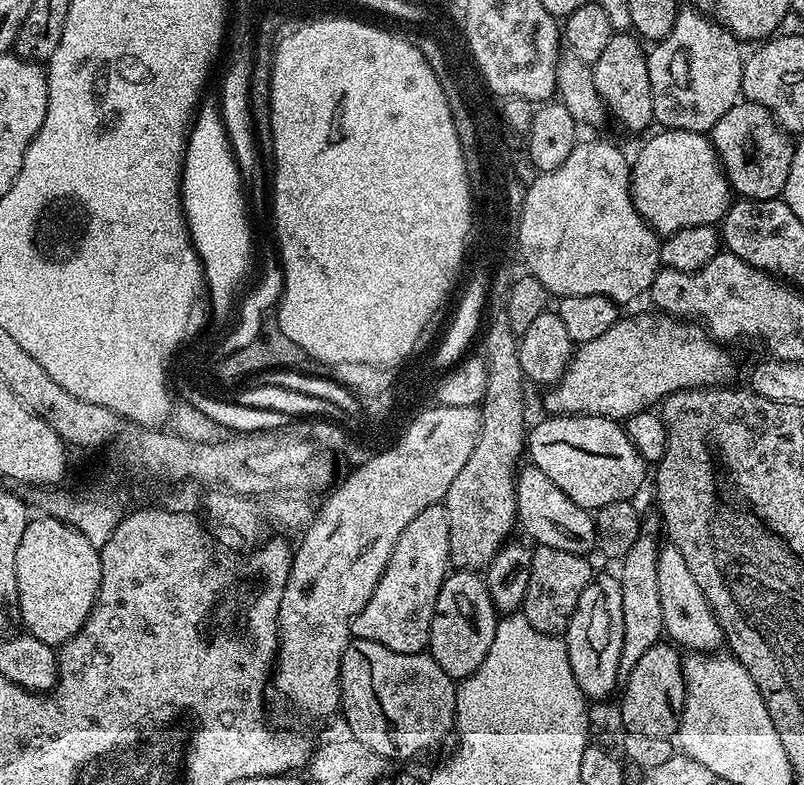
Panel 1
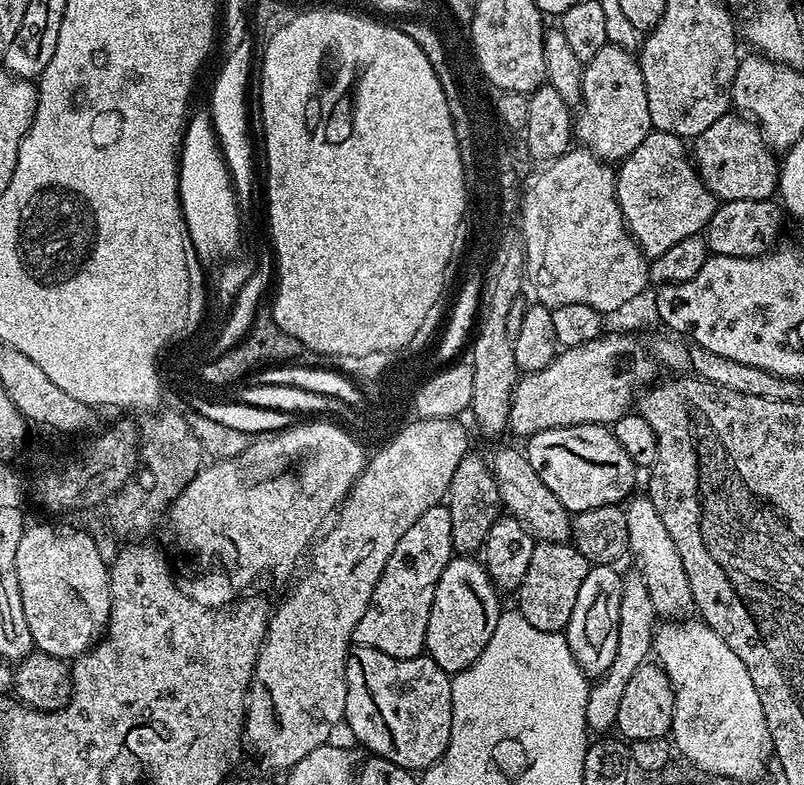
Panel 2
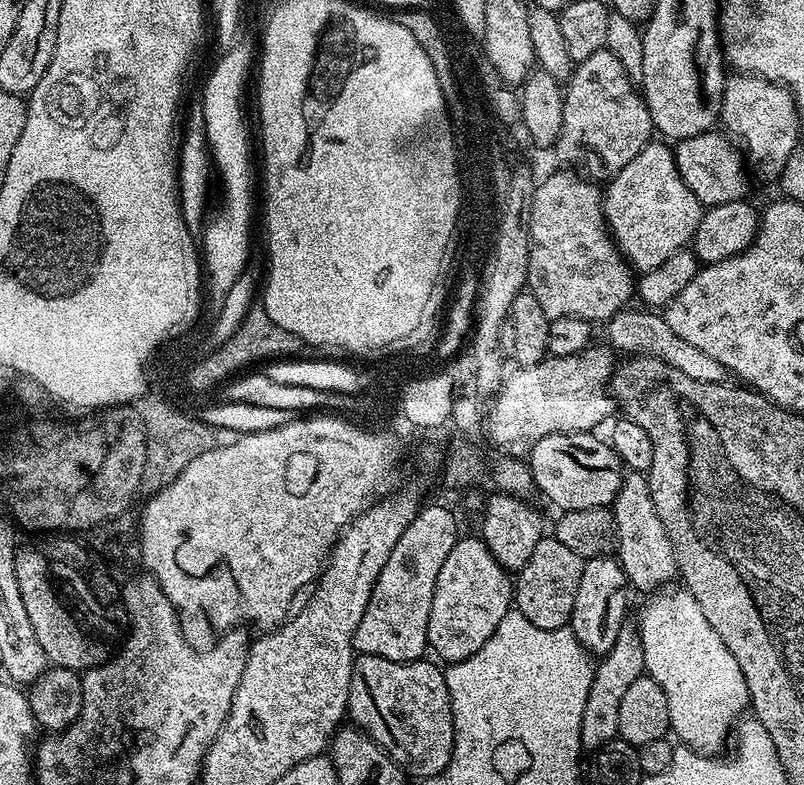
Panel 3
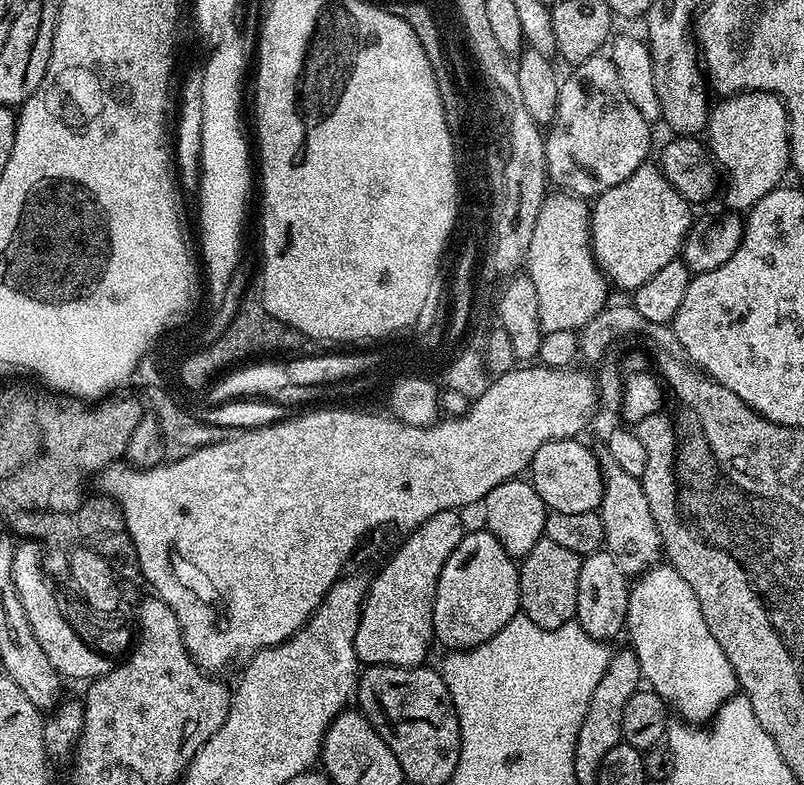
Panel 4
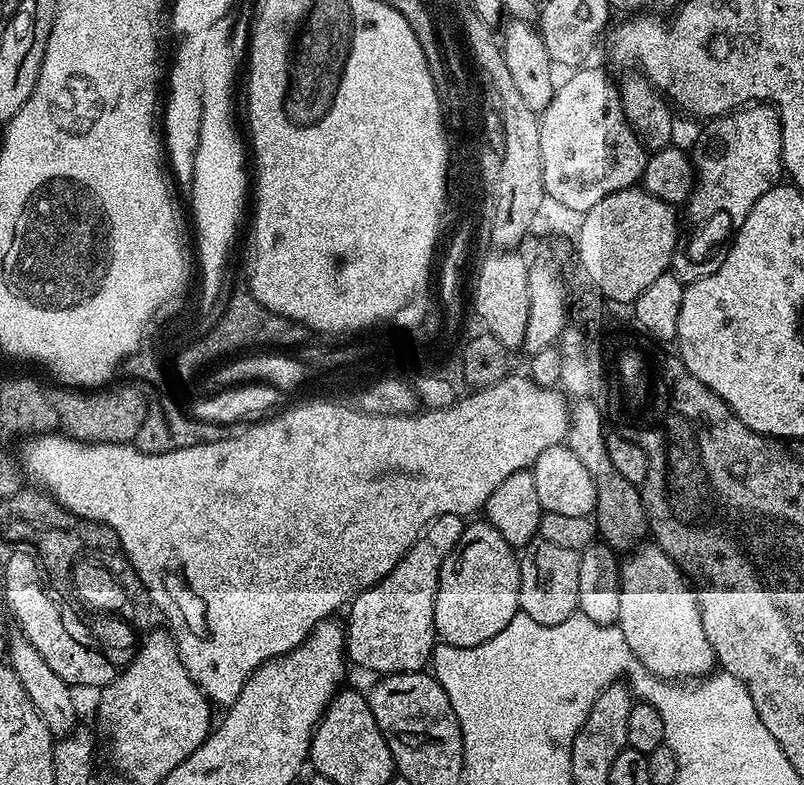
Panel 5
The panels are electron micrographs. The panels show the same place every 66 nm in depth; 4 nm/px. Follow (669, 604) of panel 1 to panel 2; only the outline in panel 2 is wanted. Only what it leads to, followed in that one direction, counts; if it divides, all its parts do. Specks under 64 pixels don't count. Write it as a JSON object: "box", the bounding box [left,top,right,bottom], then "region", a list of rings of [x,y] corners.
{"box":[624,494,693,618],"region":[[[636,494],[627,501],[624,508],[628,527],[628,552],[634,559],[640,560],[638,571],[644,580],[646,590],[650,590],[650,602],[660,618],[684,618],[693,611],[690,578],[686,578],[686,566],[682,566],[682,554],[670,538],[670,530],[662,523],[654,502],[646,494]]]}

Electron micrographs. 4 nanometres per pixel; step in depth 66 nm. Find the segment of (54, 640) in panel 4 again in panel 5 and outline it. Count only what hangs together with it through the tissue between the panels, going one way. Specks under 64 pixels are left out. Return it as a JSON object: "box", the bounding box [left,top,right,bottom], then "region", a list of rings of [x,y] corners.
{"box":[4,547,116,690],"region":[[[13,547],[13,552],[9,554],[8,561],[4,564],[4,600],[8,603],[8,608],[12,611],[12,616],[16,619],[15,627],[23,636],[28,639],[30,646],[42,654],[42,659],[46,661],[46,666],[62,678],[62,682],[80,688],[93,688],[99,690],[106,687],[116,676],[96,652],[84,652],[80,644],[75,644],[60,628],[60,619],[56,616],[56,608],[48,604],[49,593],[44,588],[36,588],[36,572],[32,572],[32,560],[27,547]]]}

